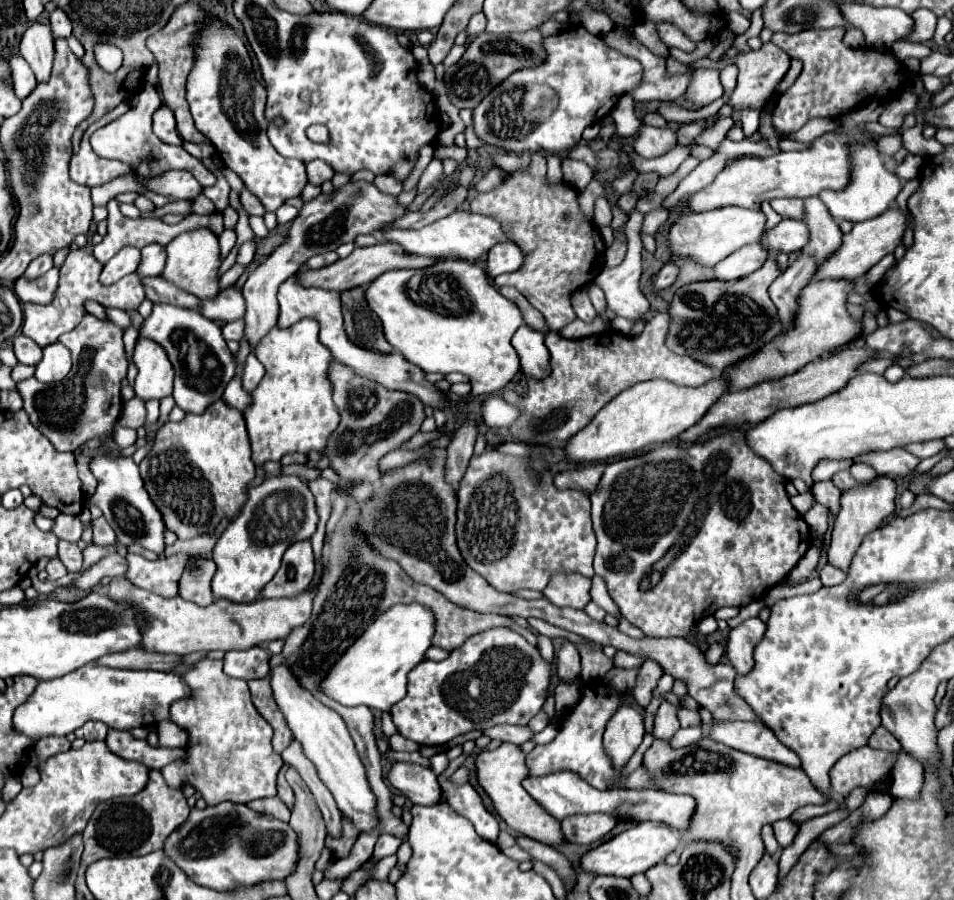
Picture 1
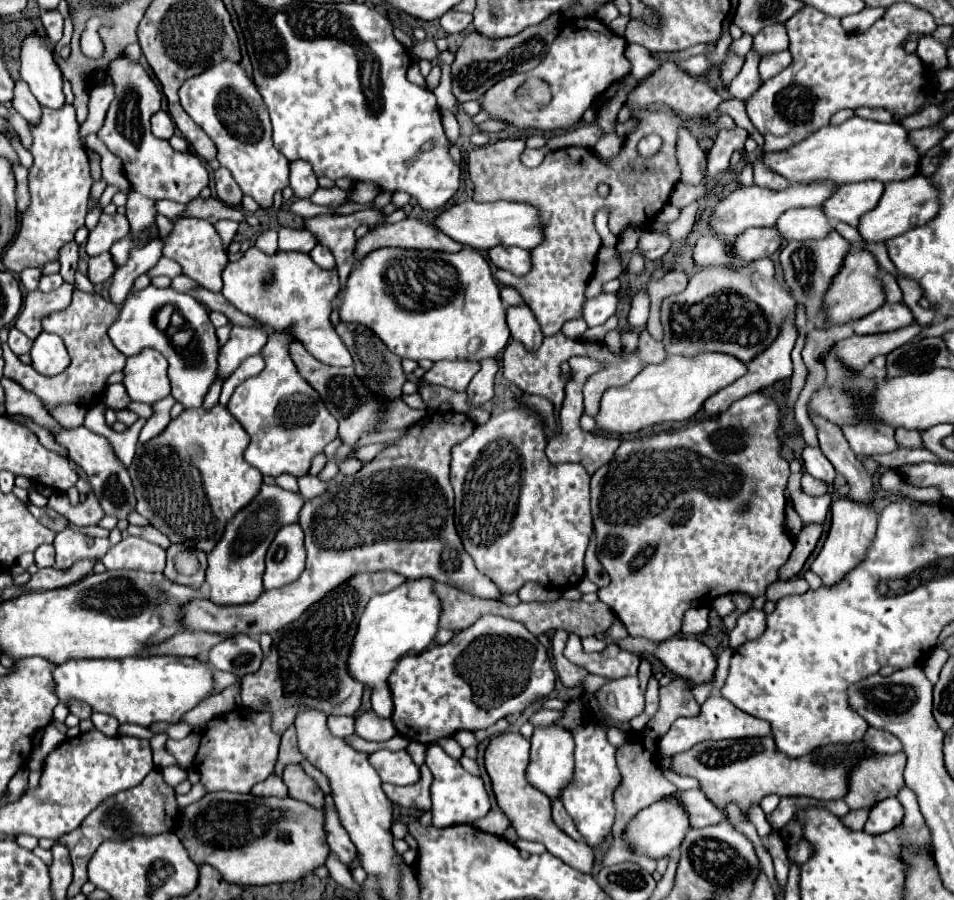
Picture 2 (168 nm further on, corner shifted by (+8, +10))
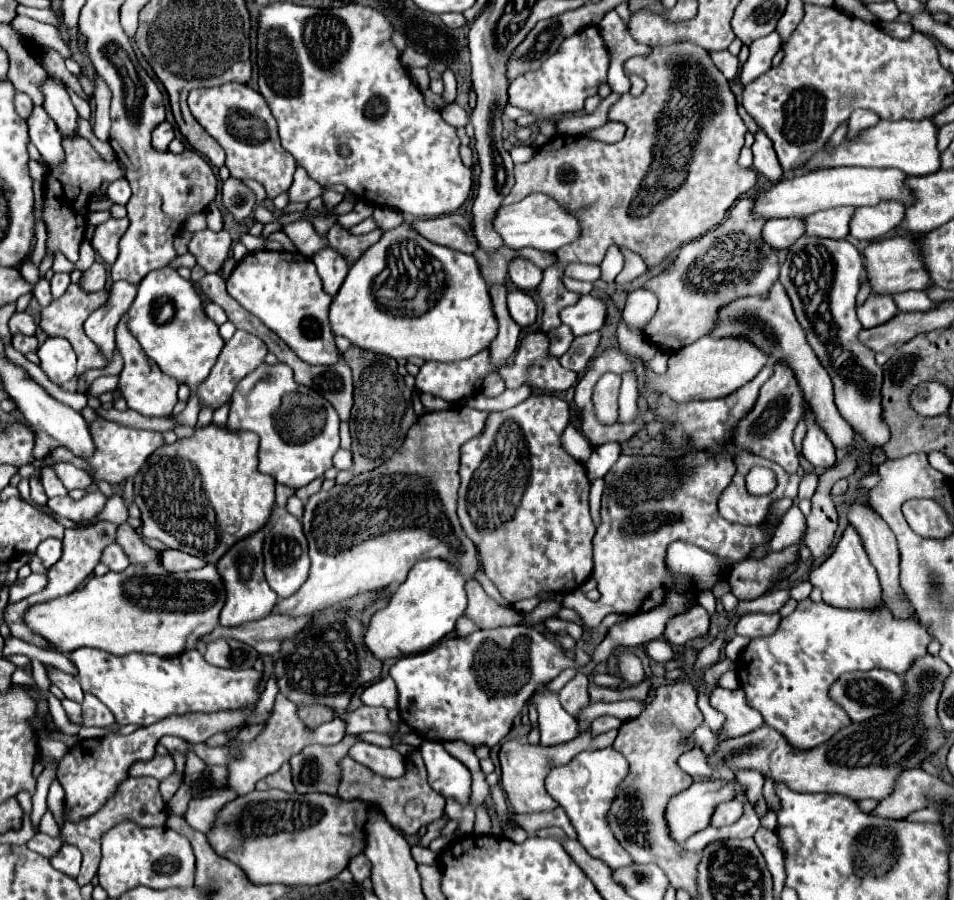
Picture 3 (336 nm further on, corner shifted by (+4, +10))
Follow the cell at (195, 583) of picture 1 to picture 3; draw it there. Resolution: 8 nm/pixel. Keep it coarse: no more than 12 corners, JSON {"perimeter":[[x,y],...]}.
{"perimeter":[[165,550],[167,572],[187,572],[207,566],[205,560],[181,550]]}

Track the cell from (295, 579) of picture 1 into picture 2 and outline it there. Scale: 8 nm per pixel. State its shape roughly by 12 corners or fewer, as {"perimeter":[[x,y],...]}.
{"perimeter":[[297,522],[277,532],[267,550],[265,590],[283,588],[305,568]]}

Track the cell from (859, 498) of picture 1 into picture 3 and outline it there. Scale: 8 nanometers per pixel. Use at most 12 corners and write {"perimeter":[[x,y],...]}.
{"perimeter":[[849,524],[811,572],[839,608],[881,604],[879,578]]}

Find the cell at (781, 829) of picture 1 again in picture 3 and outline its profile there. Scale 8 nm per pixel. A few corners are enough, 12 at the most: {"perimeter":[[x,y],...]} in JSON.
{"perimeter":[[771,778],[765,780],[763,796],[767,808],[777,812],[779,798]]}

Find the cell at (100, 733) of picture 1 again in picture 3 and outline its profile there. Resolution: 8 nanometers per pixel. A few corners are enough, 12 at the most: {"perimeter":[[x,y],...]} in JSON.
{"perimeter":[[51,670],[49,680],[73,702],[83,702],[75,676]]}

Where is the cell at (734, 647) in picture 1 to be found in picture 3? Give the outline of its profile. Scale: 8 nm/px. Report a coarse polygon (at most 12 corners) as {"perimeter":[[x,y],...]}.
{"perimeter":[[779,614],[741,616],[735,632],[747,638],[771,636]]}

